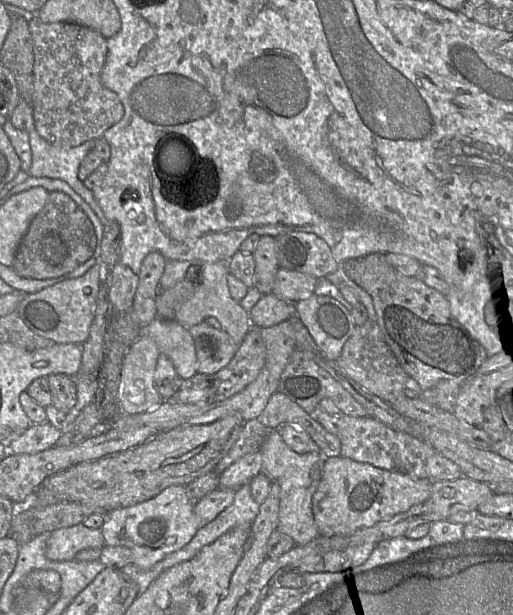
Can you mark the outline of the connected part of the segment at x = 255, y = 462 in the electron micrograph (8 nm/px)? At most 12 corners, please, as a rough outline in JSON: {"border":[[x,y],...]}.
{"border":[[261,452],[245,455],[219,475],[237,489],[262,472]]}

